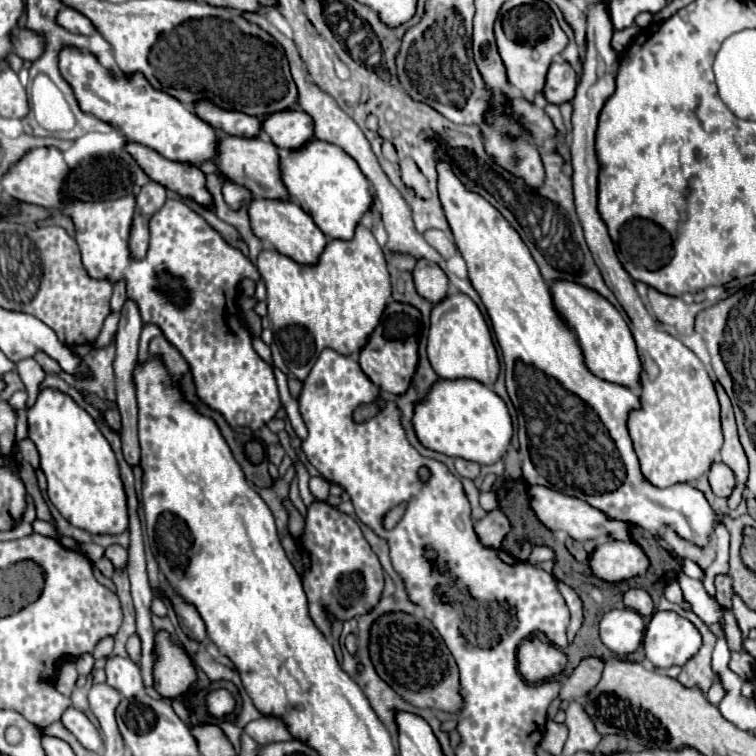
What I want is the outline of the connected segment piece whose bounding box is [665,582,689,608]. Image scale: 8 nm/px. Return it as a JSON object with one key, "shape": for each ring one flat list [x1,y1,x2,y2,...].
{"shape":[[669,582,669,584,665,586,665,598,667,598,669,602,677,602,677,604,681,604,683,608,689,608,689,604,685,602,683,592,681,592,681,588,679,588,677,582]]}

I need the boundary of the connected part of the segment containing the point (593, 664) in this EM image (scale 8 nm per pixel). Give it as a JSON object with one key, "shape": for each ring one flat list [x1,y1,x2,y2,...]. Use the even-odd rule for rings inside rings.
{"shape":[[583,658,579,666,569,674,565,684,561,686,561,700,573,700,585,696,595,688,603,672,603,662,599,658]]}

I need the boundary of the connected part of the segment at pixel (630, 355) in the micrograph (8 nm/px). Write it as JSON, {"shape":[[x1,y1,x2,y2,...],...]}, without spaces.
{"shape":[[563,280,553,282,551,294,553,294,555,308,559,310,559,314,565,318,565,322,573,328,573,332,579,338,587,368,601,380,607,380,631,390,635,388,639,390,643,366,637,354,633,334,629,330,629,324,623,320,617,308,611,302,607,302,603,296,599,296,597,292,573,282,563,282]]}

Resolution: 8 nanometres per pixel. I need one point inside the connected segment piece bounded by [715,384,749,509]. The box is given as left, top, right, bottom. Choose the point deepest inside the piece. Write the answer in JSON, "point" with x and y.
{"point":[733,455]}

